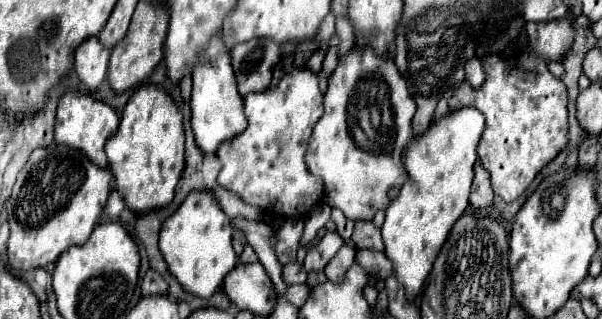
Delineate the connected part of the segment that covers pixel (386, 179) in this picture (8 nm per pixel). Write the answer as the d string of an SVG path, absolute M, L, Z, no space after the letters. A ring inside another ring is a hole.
M353 47L349 55L339 59L339 65L335 73L329 79L329 89L325 93L325 113L315 123L313 133L309 137L309 149L307 149L307 165L315 175L323 175L325 183L325 201L329 207L339 207L349 219L373 219L373 215L379 209L385 209L389 205L389 191L397 185L403 185L407 179L407 169L403 165L403 153L413 139L411 131L411 119L415 113L415 99L411 97L405 79L397 71L395 63L391 63L387 57L379 57L373 49ZM361 79L379 79L387 85L389 93L389 105L397 113L395 117L395 145L391 151L376 153L357 149L355 139L351 137L349 127L349 115L347 107L353 95L353 89Z

